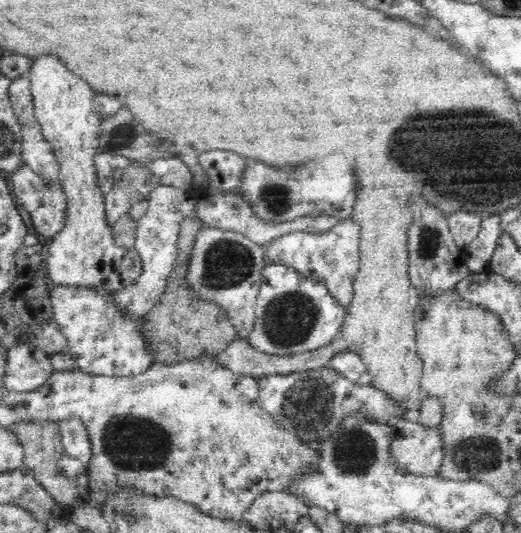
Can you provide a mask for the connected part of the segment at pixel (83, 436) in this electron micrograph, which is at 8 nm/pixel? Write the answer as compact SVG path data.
M71 415L59 422L62 429L62 445L66 454L87 463L92 458L92 441L88 425L78 415Z

